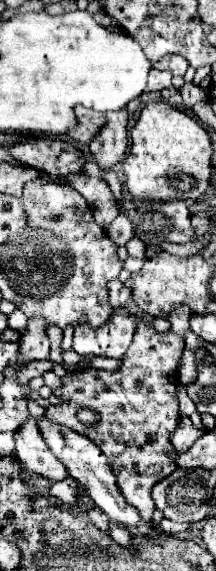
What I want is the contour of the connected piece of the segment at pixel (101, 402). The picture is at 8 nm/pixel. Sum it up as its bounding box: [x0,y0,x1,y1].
[46,320,184,522]

